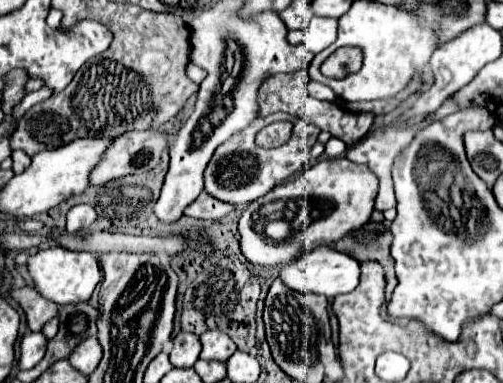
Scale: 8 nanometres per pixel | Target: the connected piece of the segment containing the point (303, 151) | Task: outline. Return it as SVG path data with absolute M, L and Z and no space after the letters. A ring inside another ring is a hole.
M275 112L271 116L257 118L245 130L233 134L227 142L223 142L215 150L207 170L203 174L203 178L205 178L205 192L211 194L213 198L221 200L221 202L231 204L231 206L249 204L249 202L257 200L259 196L267 194L275 184L291 178L299 170L303 170L305 164L311 160L311 146L317 140L317 136L319 136L319 128L317 126L313 126L313 124L301 120L301 118L289 116L285 112ZM277 120L287 120L287 122L293 124L291 140L285 146L279 146L279 148L273 148L273 150L263 150L263 148L255 146L257 130L261 130L261 128L277 122Z

